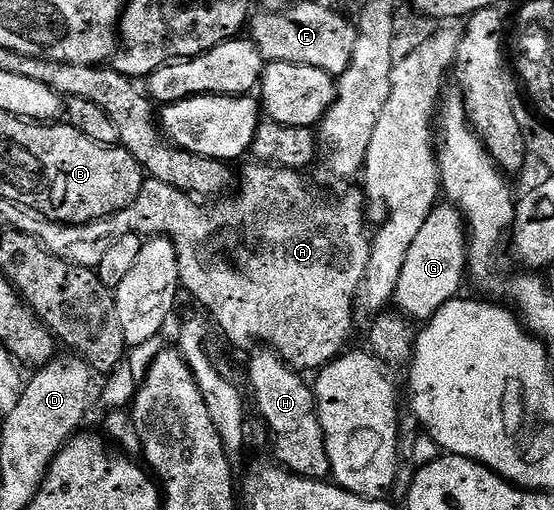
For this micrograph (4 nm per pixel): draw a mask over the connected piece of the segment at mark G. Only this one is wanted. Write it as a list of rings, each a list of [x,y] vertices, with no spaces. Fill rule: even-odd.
[[[439,205],[424,221],[420,233],[408,248],[408,257],[404,257],[404,269],[400,269],[400,281],[396,285],[393,302],[398,303],[397,310],[411,321],[431,319],[450,299],[459,298],[462,278],[468,275],[468,228],[461,211],[453,205]]]

